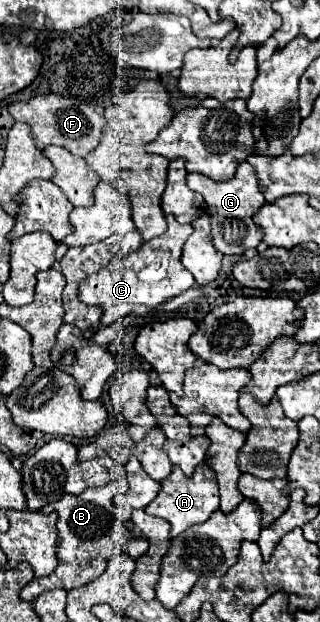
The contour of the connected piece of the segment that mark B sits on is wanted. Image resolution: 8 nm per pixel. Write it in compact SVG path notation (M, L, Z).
M111 480L107 486L99 488L85 488L81 494L65 494L61 500L57 500L55 512L59 514L57 530L59 530L59 550L57 556L61 562L73 562L73 560L91 560L95 556L101 556L109 560L115 554L127 552L131 558L139 558L147 550L147 538L145 536L133 536L129 540L129 534L123 534L123 526L115 516L115 504L113 496L127 490L127 480Z

